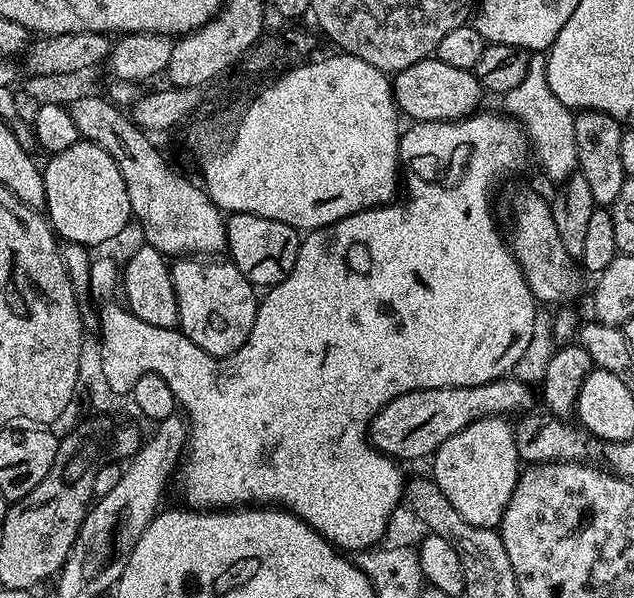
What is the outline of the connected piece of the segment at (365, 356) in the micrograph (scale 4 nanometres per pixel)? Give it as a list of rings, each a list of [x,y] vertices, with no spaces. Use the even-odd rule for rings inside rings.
[[[475,113],[467,115],[465,119],[453,119],[450,123],[419,123],[417,121],[409,124],[410,128],[401,132],[398,140],[398,154],[406,157],[406,155],[418,155],[418,167],[414,167],[410,171],[410,176],[404,179],[404,195],[406,191],[406,200],[395,201],[385,207],[374,207],[371,211],[361,211],[352,217],[344,217],[340,221],[336,221],[330,227],[318,227],[316,230],[309,232],[299,242],[298,252],[296,253],[296,265],[292,265],[292,273],[288,273],[288,277],[284,281],[280,281],[275,287],[269,288],[265,292],[264,298],[258,304],[258,316],[252,325],[252,333],[248,333],[248,337],[244,341],[244,345],[240,350],[234,351],[231,355],[209,355],[204,353],[204,349],[200,349],[193,343],[187,335],[183,335],[181,330],[172,327],[161,327],[160,325],[148,325],[148,321],[140,321],[140,317],[136,317],[121,302],[106,303],[100,307],[98,311],[98,325],[100,328],[100,342],[102,344],[102,364],[104,365],[104,377],[109,380],[115,378],[114,375],[130,375],[129,377],[137,377],[139,375],[159,375],[164,377],[164,381],[168,381],[168,389],[172,389],[175,404],[184,412],[189,422],[189,438],[186,440],[184,458],[180,463],[180,472],[182,471],[182,495],[186,498],[185,506],[190,509],[241,509],[247,505],[273,505],[275,508],[283,511],[291,511],[297,519],[303,519],[313,531],[323,535],[325,539],[329,539],[335,547],[346,553],[357,553],[365,551],[366,548],[373,548],[383,540],[386,526],[392,513],[404,499],[404,478],[402,479],[402,471],[397,462],[388,455],[383,455],[376,448],[371,447],[368,442],[368,432],[370,430],[370,420],[374,414],[380,409],[384,409],[384,405],[388,405],[388,401],[392,401],[396,397],[400,397],[409,391],[419,391],[420,389],[436,389],[437,387],[467,387],[468,385],[484,385],[493,379],[507,378],[513,372],[514,366],[520,357],[524,355],[524,351],[532,340],[533,325],[536,324],[536,317],[540,312],[539,304],[534,298],[532,289],[528,289],[528,281],[524,281],[524,273],[520,269],[520,265],[514,259],[514,252],[504,242],[504,235],[494,228],[494,215],[490,212],[490,190],[497,185],[498,179],[505,177],[509,171],[518,171],[529,160],[532,155],[532,148],[529,139],[526,138],[526,132],[522,130],[522,124],[516,119],[507,117],[505,114],[499,115],[482,115],[483,113]]]

